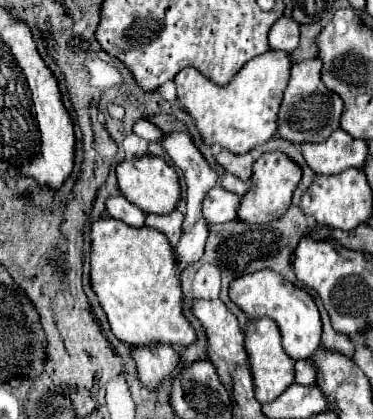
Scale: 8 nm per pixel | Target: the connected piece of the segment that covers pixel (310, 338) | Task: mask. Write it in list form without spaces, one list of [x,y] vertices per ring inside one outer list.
[[[264,269],[256,273],[248,273],[246,277],[238,277],[238,281],[230,283],[230,299],[250,317],[250,319],[260,319],[260,317],[270,317],[282,335],[282,347],[290,359],[298,361],[296,363],[296,379],[294,383],[300,385],[312,385],[316,371],[314,365],[308,357],[314,355],[314,351],[320,347],[320,333],[322,333],[322,323],[320,323],[320,313],[318,307],[306,291],[294,287],[292,283],[284,281],[278,273]]]

